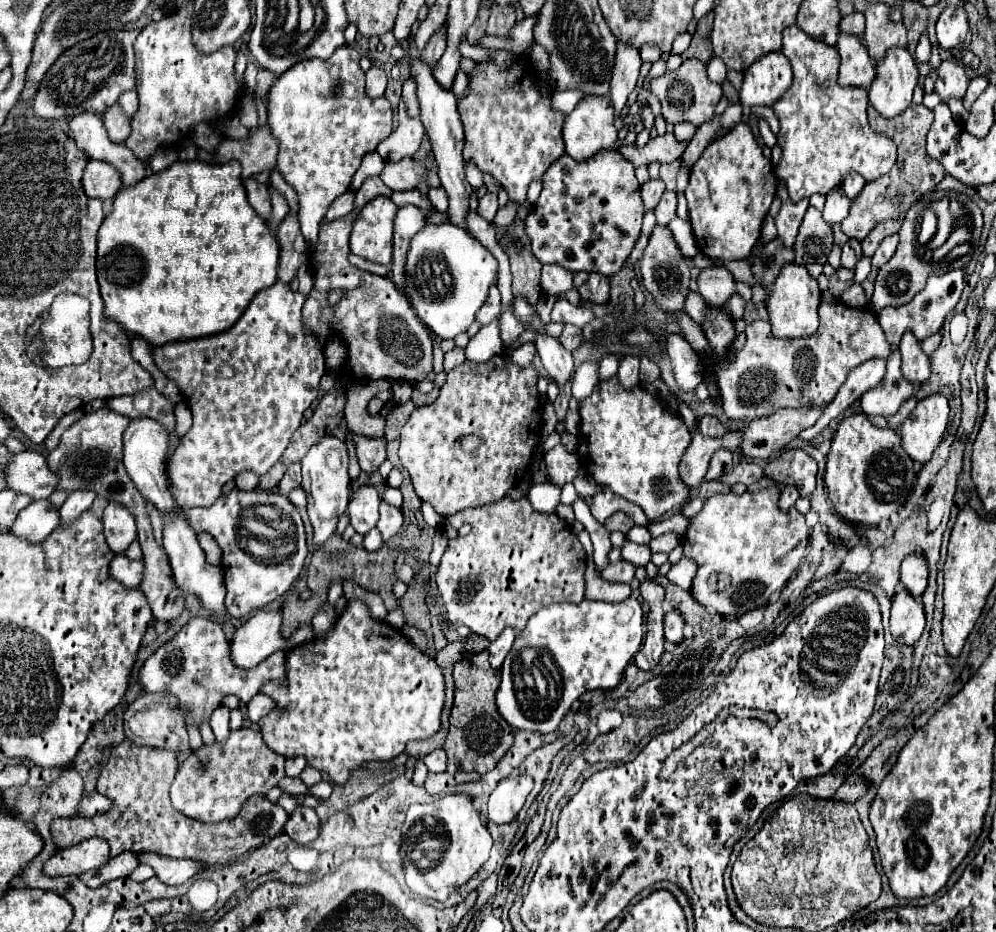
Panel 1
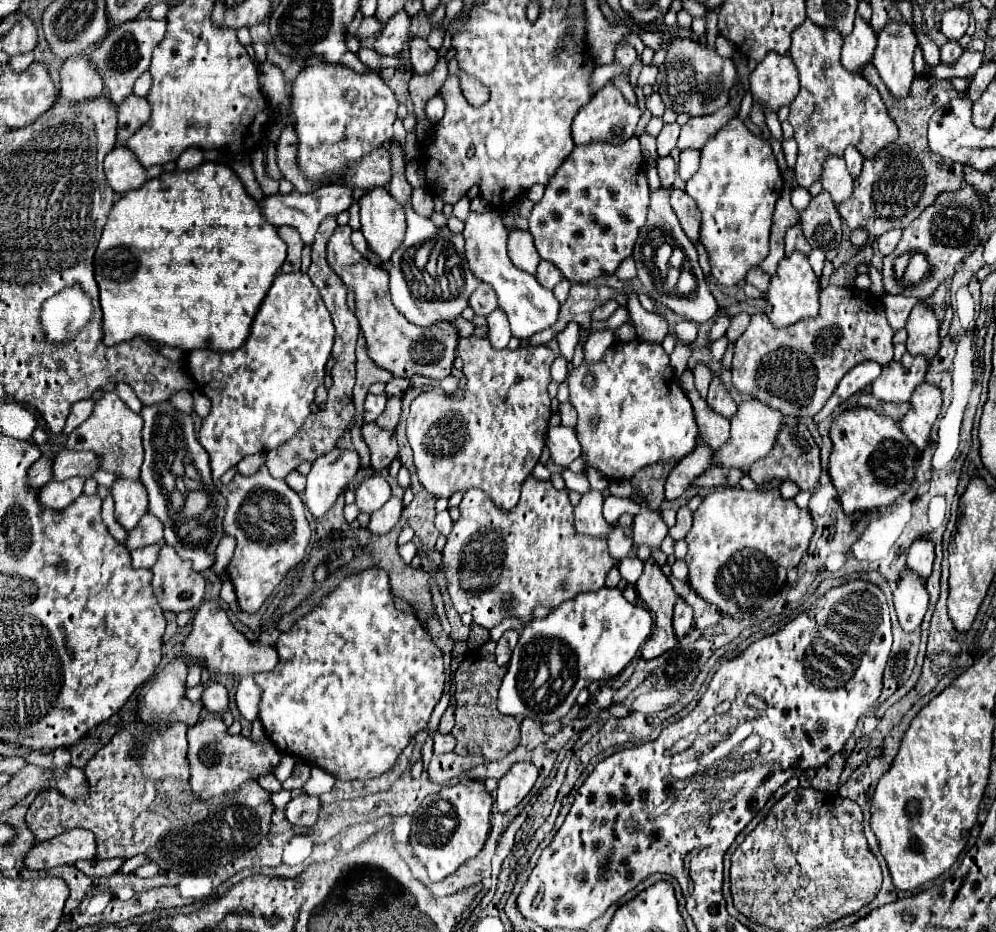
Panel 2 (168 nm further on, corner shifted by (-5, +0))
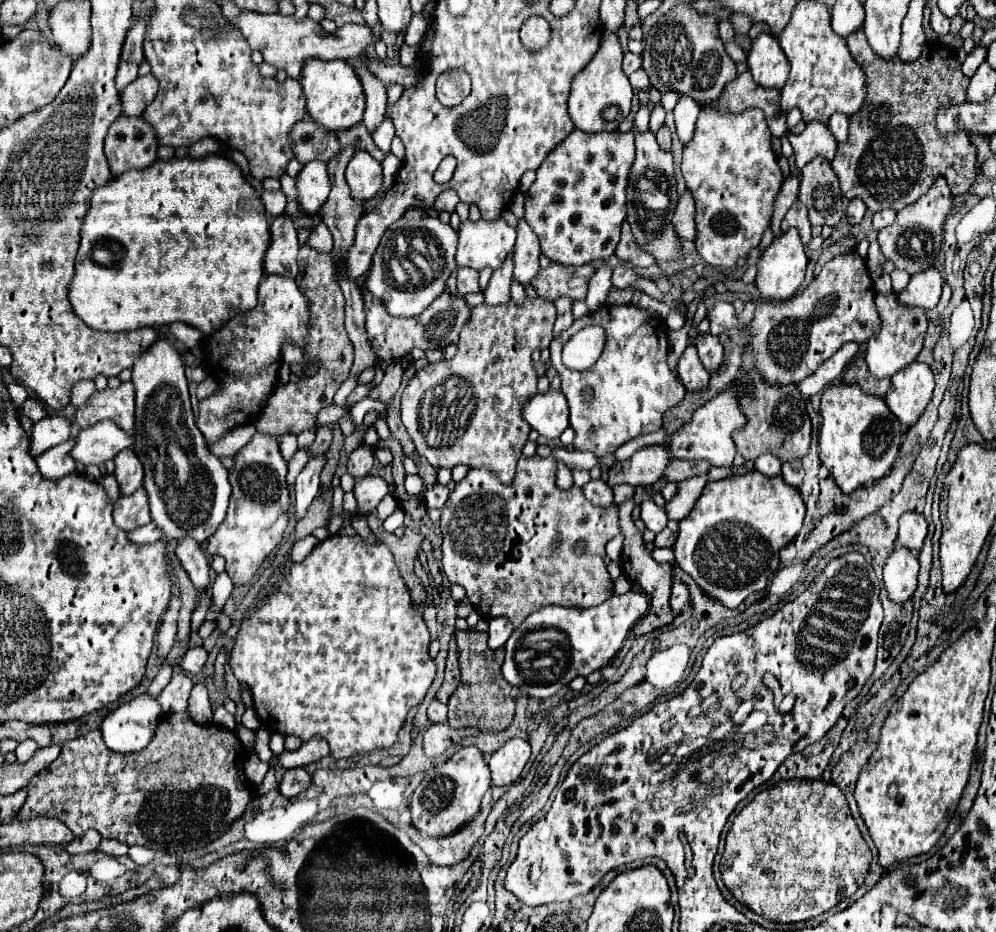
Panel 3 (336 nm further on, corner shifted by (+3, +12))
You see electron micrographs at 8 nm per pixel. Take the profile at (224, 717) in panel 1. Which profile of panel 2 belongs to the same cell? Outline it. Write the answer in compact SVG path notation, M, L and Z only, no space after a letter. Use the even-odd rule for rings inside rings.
M208 680L204 684L204 696L202 696L204 708L212 714L216 714L226 726L230 726L234 722L230 710L228 710L228 692L222 684L218 684L216 680Z

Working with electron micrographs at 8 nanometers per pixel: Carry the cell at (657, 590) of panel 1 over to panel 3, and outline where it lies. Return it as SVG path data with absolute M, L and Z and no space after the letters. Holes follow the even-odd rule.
M626 500L620 504L620 530L624 534L624 548L622 548L622 554L620 554L620 566L622 566L622 572L624 576L642 588L642 592L650 598L650 608L648 612L634 624L634 634L636 636L642 636L642 634L648 634L660 626L666 626L674 620L674 614L672 614L672 608L668 604L670 600L670 588L672 588L672 566L670 564L658 564L650 552L646 550L644 546L644 540L642 540L642 534L640 530L634 526L634 520L632 520L632 510L634 510L634 500Z

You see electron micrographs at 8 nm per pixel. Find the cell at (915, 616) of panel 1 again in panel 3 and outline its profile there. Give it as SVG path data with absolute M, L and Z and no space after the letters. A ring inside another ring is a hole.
M896 546L884 564L884 584L890 600L902 604L916 590L918 558L912 550Z

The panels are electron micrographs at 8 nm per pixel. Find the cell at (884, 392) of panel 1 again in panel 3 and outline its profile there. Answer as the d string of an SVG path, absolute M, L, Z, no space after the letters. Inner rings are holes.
M876 290L874 302L876 302L878 314L880 314L880 330L872 338L868 338L866 362L868 362L868 368L874 376L890 378L898 370L912 364L916 360L916 356L920 354L924 334L926 334L926 328L928 328L928 316L926 316L926 310L922 310L922 308L902 306L896 300L894 292L892 294L882 294L882 292Z

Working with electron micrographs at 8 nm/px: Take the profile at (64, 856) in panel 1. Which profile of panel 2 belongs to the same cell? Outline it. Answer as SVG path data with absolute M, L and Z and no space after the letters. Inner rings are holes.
M70 830L50 842L38 842L24 862L28 870L46 870L78 860L96 860L96 838L88 830Z

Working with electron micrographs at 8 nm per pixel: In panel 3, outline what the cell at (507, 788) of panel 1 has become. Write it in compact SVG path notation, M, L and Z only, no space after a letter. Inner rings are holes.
M510 738L508 742L504 742L488 760L492 784L510 786L516 778L520 778L528 758L530 758L530 744L526 738Z

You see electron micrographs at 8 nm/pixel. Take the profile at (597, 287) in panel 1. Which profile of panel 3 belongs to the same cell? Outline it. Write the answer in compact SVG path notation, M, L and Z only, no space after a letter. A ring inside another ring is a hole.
M550 264L548 268L540 270L532 278L532 286L538 296L556 300L560 296L568 296L572 300L586 298L588 290L588 270L590 266L562 266L562 264Z

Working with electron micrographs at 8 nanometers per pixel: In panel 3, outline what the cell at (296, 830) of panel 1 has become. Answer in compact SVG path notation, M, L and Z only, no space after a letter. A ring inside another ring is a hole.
M292 768L292 770L284 772L282 782L280 782L280 792L284 796L292 798L292 796L304 792L310 786L310 782L312 782L312 778L304 768Z

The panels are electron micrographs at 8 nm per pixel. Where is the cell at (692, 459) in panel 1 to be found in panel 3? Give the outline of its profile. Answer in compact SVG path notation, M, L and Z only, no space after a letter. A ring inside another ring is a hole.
M646 446L634 452L628 460L616 462L610 468L608 484L630 484L630 486L646 486L654 484L662 478L666 464L670 462L670 456L666 454L664 446Z

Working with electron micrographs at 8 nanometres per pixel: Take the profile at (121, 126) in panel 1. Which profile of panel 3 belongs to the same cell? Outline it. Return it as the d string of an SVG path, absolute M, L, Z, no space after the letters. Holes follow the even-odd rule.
M146 74L146 76L136 78L120 94L124 114L126 116L140 116L146 110L146 106L156 98L156 94L158 94L158 80L154 74Z

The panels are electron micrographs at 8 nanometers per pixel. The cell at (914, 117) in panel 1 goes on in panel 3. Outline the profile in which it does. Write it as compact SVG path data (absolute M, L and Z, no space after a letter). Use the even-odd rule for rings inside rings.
M858 28L854 34L850 34L846 38L846 42L848 42L848 48L852 46L850 54L860 64L860 68L866 76L866 102L850 118L848 140L844 144L838 144L838 150L836 150L834 162L832 162L834 172L840 178L842 194L848 200L862 198L872 212L878 212L884 208L892 208L898 212L904 206L922 198L940 174L948 180L952 196L960 196L960 194L968 192L980 174L980 166L976 160L978 150L970 142L970 134L966 134L966 132L940 134L936 130L938 108L966 102L966 86L968 86L970 78L966 78L962 74L956 52L952 48L944 46L940 40L928 40L924 44L920 56L914 62L902 62L898 56L884 60L876 52L872 52L862 28Z

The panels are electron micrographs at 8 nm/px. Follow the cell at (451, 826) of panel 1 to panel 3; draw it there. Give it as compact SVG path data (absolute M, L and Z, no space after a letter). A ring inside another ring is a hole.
M464 746L444 764L424 774L424 780L412 794L412 824L428 836L450 836L460 830L480 810L480 800L490 788L490 772L484 754L476 746Z

